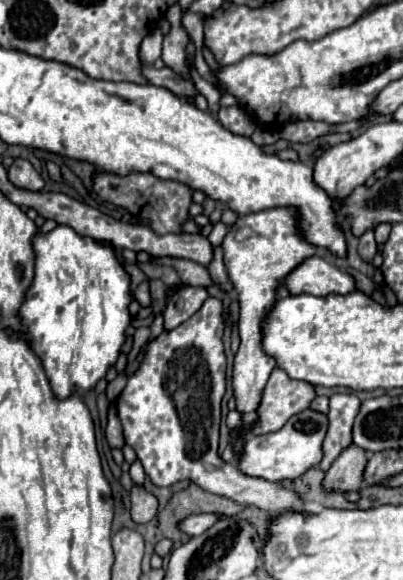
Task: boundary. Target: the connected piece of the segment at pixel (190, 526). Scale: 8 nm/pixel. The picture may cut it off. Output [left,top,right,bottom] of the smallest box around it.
[181,514,225,536]

